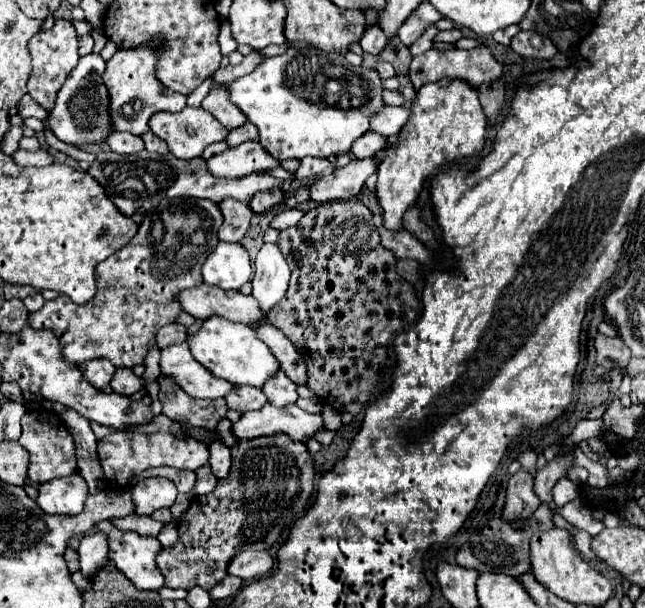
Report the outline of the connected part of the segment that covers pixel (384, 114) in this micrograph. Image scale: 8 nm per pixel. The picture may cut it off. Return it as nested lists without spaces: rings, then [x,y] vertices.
[[[385,107],[379,115],[375,115],[375,119],[371,119],[371,129],[385,137],[399,135],[403,125],[409,121],[409,115],[409,107]]]

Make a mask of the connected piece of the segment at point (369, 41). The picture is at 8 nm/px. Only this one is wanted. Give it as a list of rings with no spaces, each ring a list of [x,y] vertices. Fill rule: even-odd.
[[[373,23],[373,25],[367,25],[365,27],[365,33],[361,37],[361,47],[365,53],[371,53],[371,55],[379,55],[381,49],[387,45],[387,35],[383,33],[383,29]]]

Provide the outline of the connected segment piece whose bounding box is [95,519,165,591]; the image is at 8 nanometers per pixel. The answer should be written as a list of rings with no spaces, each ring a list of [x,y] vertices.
[[[109,519],[95,525],[109,537],[109,559],[115,567],[139,589],[161,589],[163,575],[155,563],[161,549],[153,537],[143,537],[135,531],[121,531]]]

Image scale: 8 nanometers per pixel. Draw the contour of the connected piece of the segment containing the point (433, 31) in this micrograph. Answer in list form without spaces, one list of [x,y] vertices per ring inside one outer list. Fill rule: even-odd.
[[[429,25],[429,27],[423,31],[423,35],[409,47],[411,53],[413,53],[413,55],[423,55],[425,51],[433,49],[433,43],[435,43],[437,33],[439,33],[439,29],[437,29],[435,25]]]

